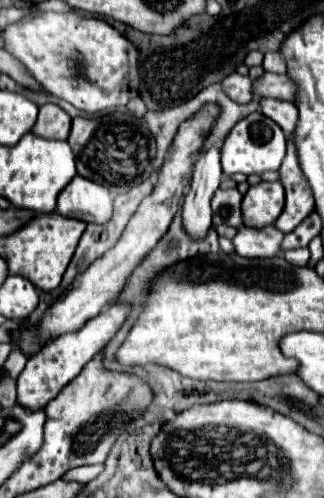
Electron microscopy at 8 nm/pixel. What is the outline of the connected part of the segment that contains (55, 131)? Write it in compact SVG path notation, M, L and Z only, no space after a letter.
M44 104L40 106L40 114L32 132L36 132L36 136L50 140L66 140L70 132L70 122L72 118L60 106Z

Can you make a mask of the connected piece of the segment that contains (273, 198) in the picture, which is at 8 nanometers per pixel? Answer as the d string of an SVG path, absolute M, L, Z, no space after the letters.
M260 182L250 186L242 200L242 224L264 228L276 222L284 208L284 186L280 182Z

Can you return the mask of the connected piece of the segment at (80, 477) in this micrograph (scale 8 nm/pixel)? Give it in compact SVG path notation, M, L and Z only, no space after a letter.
M90 464L90 466L78 466L78 468L72 468L70 472L66 472L62 478L70 478L70 480L76 480L76 482L90 482L94 480L100 472L104 470L104 464Z

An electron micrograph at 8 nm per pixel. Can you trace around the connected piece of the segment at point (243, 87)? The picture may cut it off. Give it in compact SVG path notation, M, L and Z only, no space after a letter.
M230 74L228 78L224 78L224 90L238 104L248 104L254 98L254 94L252 94L252 80L248 76Z

